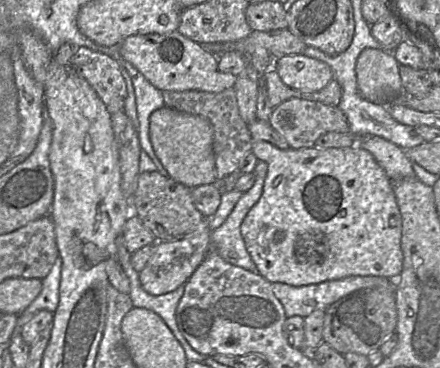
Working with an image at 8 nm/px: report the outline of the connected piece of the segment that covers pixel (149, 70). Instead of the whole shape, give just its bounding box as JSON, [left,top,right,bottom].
[118,30,237,92]

